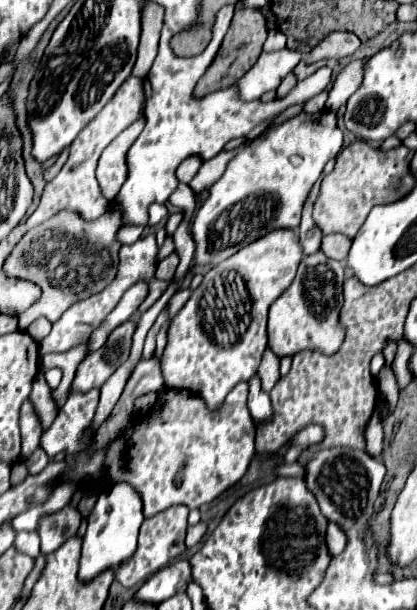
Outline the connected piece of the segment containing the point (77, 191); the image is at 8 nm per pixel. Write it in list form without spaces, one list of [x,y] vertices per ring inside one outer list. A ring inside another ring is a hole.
[[[129,76],[121,88],[115,92],[115,96],[109,100],[109,104],[79,132],[79,136],[75,138],[75,142],[71,144],[71,154],[67,158],[67,162],[63,164],[63,169],[68,173],[67,176],[59,176],[60,172],[47,182],[45,190],[43,190],[43,204],[51,204],[51,208],[67,209],[80,214],[85,220],[95,220],[99,218],[103,212],[109,210],[109,202],[105,200],[105,196],[101,194],[101,188],[97,184],[95,178],[95,168],[97,168],[97,160],[101,156],[101,152],[129,126],[133,124],[141,114],[143,114],[143,86],[141,86],[141,78],[137,76]]]

